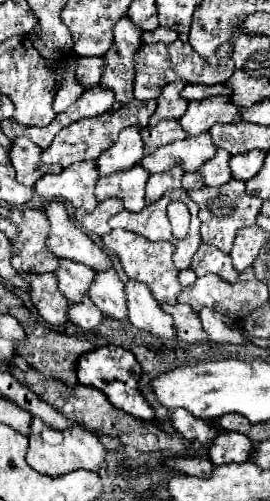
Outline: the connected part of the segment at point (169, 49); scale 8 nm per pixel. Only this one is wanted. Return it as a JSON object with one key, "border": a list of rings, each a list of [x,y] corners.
{"border":[[[174,41],[168,45],[166,43],[158,43],[158,45],[142,43],[138,47],[138,51],[134,53],[134,67],[136,67],[134,97],[140,101],[156,99],[160,95],[162,87],[176,79],[186,79],[190,83],[200,83],[200,85],[216,85],[216,83],[226,83],[230,79],[230,75],[234,73],[234,63],[226,55],[222,55],[222,65],[218,69],[214,69],[190,47],[190,43],[182,43],[182,41]]]}

